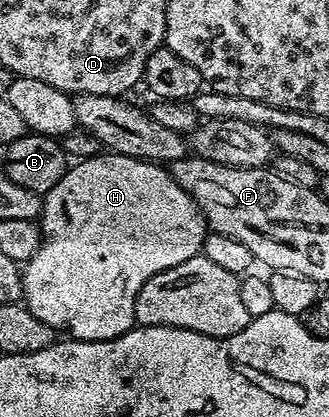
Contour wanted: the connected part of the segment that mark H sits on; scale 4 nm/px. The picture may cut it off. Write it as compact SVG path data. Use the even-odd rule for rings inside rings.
M100 152L93 158L84 158L68 165L67 170L57 180L55 187L49 193L42 195L43 212L39 215L37 221L39 229L43 232L43 239L33 252L33 256L28 262L22 263L21 273L23 275L23 297L27 310L37 316L37 320L45 320L56 332L65 333L72 339L81 342L104 342L110 338L120 338L127 330L136 325L135 320L135 301L137 292L157 272L165 268L173 268L185 260L192 258L194 254L200 253L203 248L205 236L209 233L207 221L203 218L203 213L199 211L199 205L191 198L190 192L181 188L177 180L160 163L147 162L143 158L130 158L124 154L113 154L110 152Z

